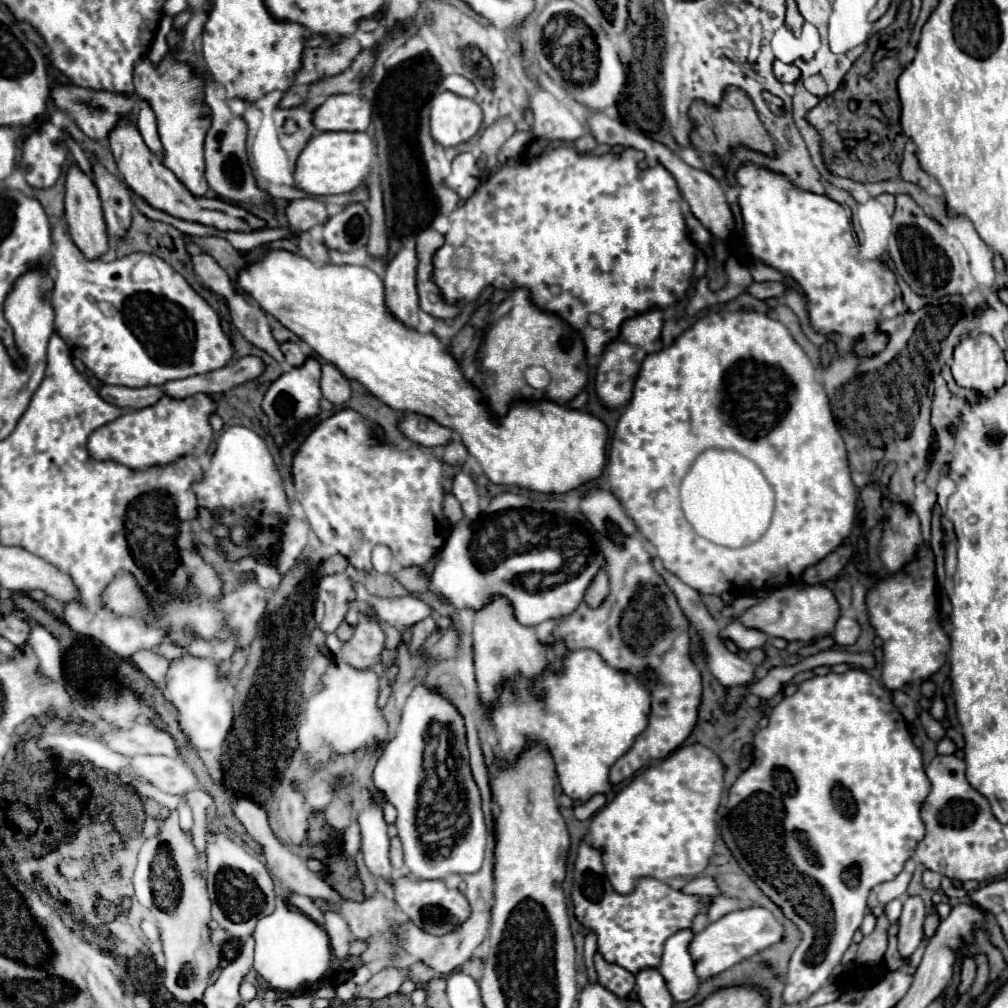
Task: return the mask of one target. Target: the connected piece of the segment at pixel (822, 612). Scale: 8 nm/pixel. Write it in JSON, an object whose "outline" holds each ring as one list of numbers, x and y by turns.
{"outline":[[783,586,771,590,765,598,761,598,755,606,751,606,739,620,749,628,757,628,769,636,779,636,785,640,815,640,823,636,831,636,835,622,839,620,841,610,833,596,833,592,823,586]]}

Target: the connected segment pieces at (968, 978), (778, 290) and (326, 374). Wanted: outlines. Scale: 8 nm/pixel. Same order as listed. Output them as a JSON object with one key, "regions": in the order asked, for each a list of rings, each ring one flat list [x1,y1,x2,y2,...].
{"regions":[[[971,958,963,960,963,970,961,970,961,986,959,986,959,994,967,992,971,988,975,980,975,962]],[[761,282,761,284,751,284,751,288,747,290,749,294,753,294,755,298,767,300,773,296,783,296,787,292,787,286,783,282]],[[323,364,321,392,323,398,327,398,331,404,343,404,351,398,351,386,347,378,333,364]]]}

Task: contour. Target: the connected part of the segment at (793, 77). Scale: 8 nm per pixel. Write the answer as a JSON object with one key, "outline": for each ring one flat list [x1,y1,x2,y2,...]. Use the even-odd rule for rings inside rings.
{"outline":[[775,60,773,68,775,68,775,78,779,82,791,82,791,84,795,84,801,78,801,70,795,64,785,64,781,60]]}

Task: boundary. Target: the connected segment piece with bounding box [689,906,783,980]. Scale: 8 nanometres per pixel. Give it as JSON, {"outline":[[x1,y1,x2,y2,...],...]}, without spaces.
{"outline":[[753,906,747,910,729,912,717,922,709,924,703,932,695,934,689,944,689,954,695,964,695,974,699,980,709,980,715,974,721,974,723,970,739,964,741,960,757,954,759,950,779,942,783,938,783,928,773,918,773,914,765,908]]}

